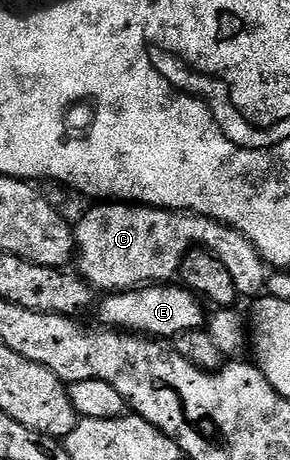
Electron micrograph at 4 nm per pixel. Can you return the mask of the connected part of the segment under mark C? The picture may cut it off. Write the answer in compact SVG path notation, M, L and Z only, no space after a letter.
M98 203L76 221L74 243L77 272L95 290L124 293L155 283L170 283L179 276L182 260L192 247L205 249L228 267L243 298L257 298L268 285L268 266L256 247L242 233L197 213L153 209L150 205Z

